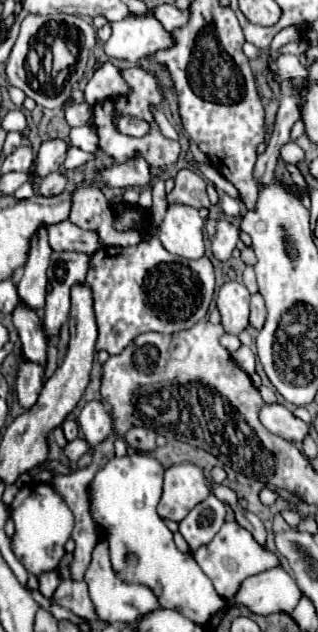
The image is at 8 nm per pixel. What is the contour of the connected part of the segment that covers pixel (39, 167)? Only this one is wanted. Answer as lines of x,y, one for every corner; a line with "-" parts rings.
49,139
41,145
37,159
35,159
35,167
33,173
41,179
53,171
59,171
63,161
65,161
65,151
67,151
67,143
61,139

